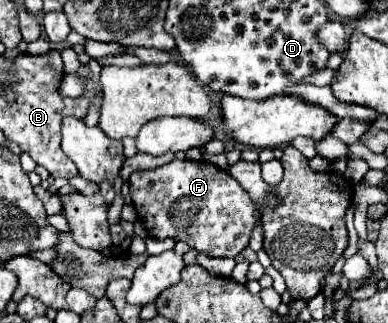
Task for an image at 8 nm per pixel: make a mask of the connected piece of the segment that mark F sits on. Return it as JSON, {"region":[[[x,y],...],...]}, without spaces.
{"region":[[[175,159],[153,171],[135,171],[129,181],[133,207],[151,237],[185,241],[191,249],[207,257],[237,257],[249,245],[249,237],[263,209],[281,205],[279,195],[267,193],[263,207],[259,207],[239,181],[205,161]]]}

